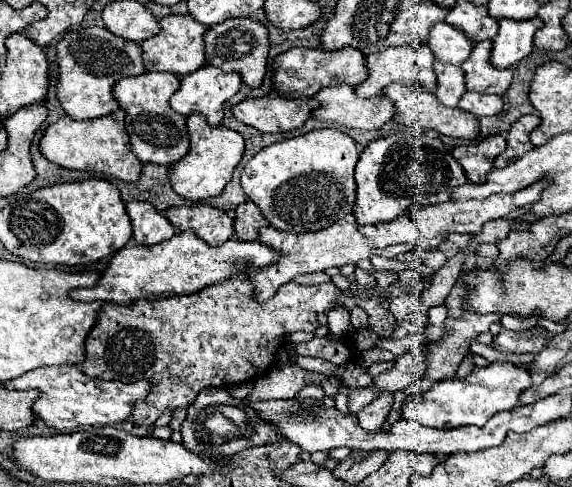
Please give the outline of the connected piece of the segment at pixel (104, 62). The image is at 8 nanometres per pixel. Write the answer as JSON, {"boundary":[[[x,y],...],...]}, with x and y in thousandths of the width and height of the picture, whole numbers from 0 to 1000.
{"boundary":[[[184,55],[128,60],[100,88],[100,203],[124,244],[170,244],[208,224],[198,199],[198,175],[229,154],[253,150],[247,97],[236,84],[198,76]]]}

